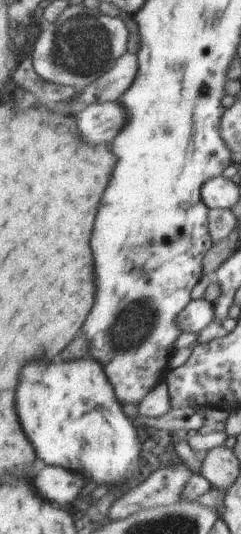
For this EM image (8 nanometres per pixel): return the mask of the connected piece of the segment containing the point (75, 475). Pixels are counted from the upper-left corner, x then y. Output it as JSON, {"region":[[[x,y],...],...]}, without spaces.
{"region":[[[47,466],[35,476],[35,488],[43,498],[59,504],[73,502],[85,488],[87,480],[79,472],[65,470],[61,466]]]}

